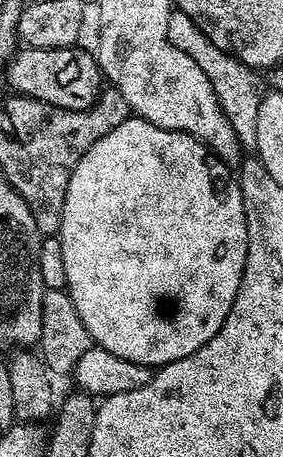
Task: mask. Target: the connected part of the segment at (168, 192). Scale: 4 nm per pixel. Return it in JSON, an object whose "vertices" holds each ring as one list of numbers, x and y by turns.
{"vertices":[[134,115,128,118,128,121,120,120,116,123,109,135,101,135,101,139,97,139,97,143,93,143,93,147,89,147,89,151,81,155,77,167,73,167,57,236,65,258,67,294,73,299,73,307,77,307,77,315,81,315,81,323,85,323,85,331,89,331,92,342,100,349,113,351,113,355,119,356,120,359,129,359,129,363,158,367,173,363,177,359,185,359,185,355,193,355,193,351,205,347,205,343,209,343,209,339,213,339,213,335,221,331,221,323,225,323,225,315,229,315,229,307,233,307,233,299,237,299,241,275,245,271,245,207,238,184,225,186,219,197,215,194,215,181,211,178,211,165,207,162,209,150,203,142,188,133,157,127]]}

